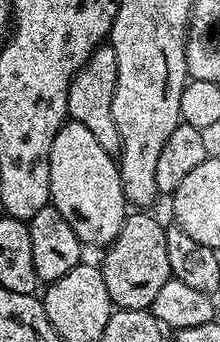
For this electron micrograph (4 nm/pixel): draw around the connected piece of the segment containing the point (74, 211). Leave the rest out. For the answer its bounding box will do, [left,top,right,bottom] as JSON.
[49,121,127,249]

